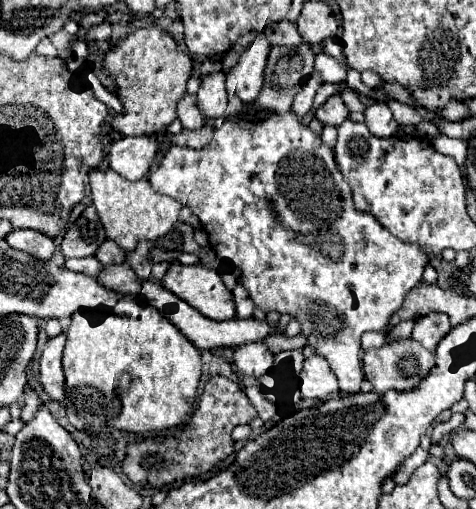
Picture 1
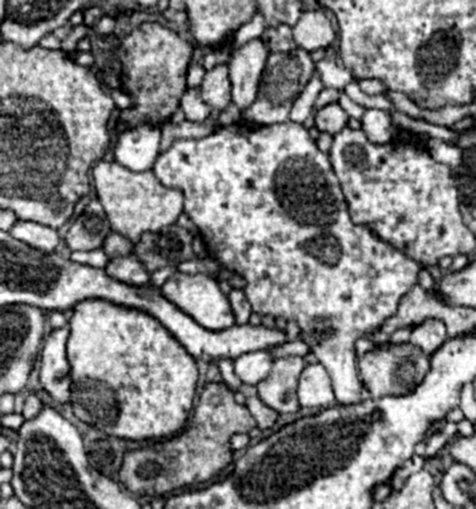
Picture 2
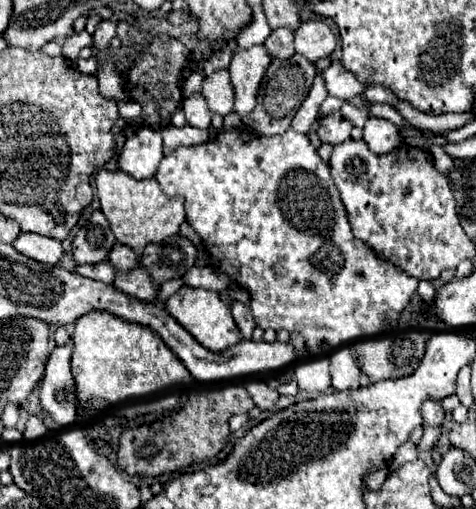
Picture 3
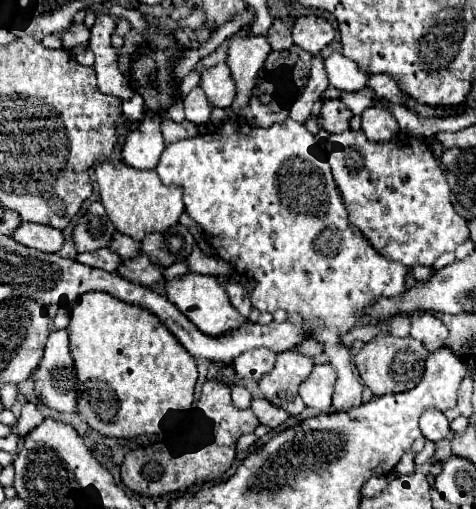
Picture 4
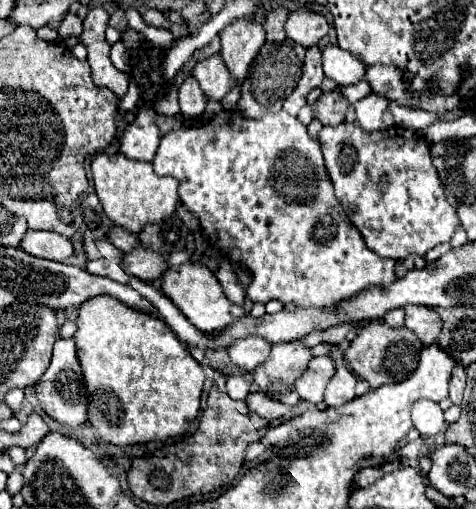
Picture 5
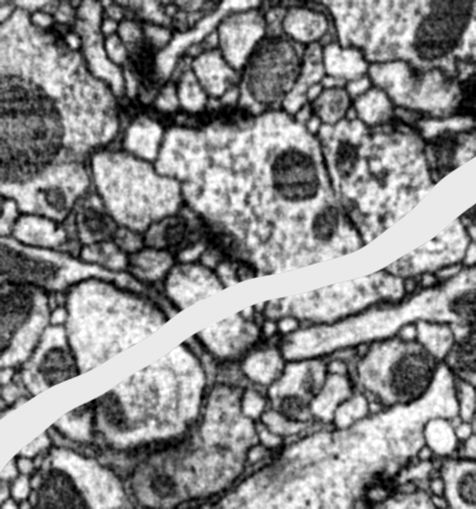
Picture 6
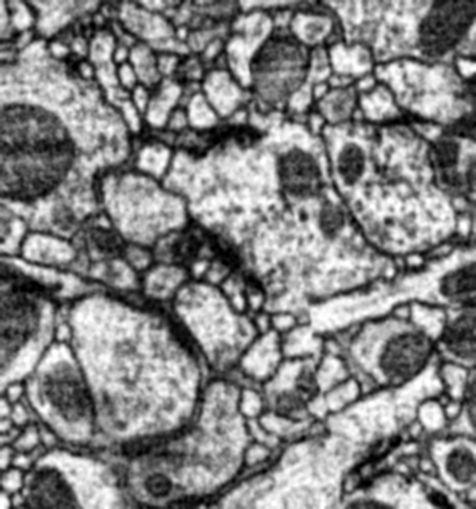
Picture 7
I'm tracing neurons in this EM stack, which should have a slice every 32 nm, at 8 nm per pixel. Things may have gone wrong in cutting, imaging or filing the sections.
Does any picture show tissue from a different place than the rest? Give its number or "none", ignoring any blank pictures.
none

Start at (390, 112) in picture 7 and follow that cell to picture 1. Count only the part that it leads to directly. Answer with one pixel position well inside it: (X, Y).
(379, 119)

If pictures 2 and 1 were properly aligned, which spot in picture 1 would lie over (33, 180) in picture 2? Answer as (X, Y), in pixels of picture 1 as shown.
(30, 188)

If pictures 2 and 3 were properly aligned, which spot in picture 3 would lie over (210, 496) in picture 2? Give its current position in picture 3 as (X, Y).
(207, 478)

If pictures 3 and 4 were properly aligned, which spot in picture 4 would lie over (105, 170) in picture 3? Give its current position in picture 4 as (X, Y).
(104, 162)

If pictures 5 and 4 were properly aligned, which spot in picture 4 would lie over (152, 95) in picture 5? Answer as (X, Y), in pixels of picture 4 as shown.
(158, 103)

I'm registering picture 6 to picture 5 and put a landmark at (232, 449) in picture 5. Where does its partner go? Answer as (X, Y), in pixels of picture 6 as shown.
(232, 451)

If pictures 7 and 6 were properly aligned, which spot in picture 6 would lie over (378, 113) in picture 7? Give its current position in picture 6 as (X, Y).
(372, 112)

